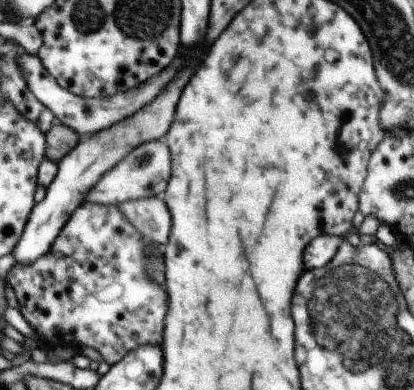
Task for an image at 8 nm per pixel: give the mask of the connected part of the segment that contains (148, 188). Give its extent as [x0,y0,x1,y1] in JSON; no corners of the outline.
[86,138,171,206]

